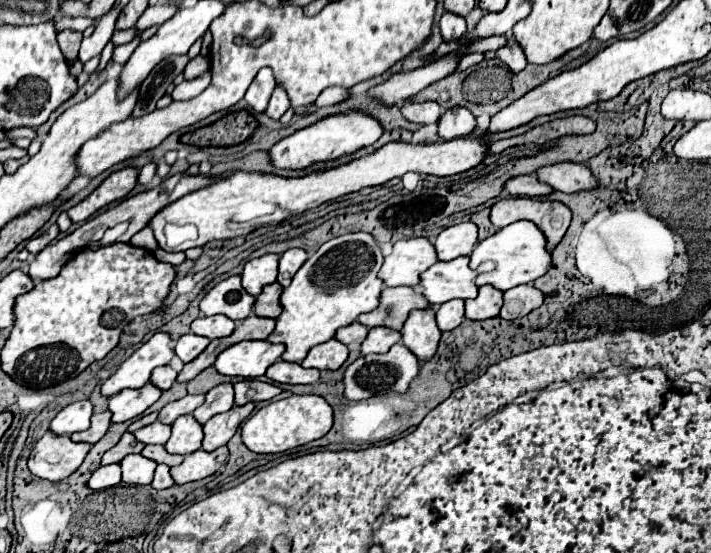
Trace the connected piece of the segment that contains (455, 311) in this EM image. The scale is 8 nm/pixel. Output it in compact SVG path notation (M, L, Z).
M449 300L441 304L437 310L437 326L441 330L453 330L463 322L465 316L465 300Z

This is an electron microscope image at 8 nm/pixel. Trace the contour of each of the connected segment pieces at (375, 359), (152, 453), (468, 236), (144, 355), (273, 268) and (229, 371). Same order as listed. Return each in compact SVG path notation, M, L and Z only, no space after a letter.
M397 342L385 354L359 356L353 364L347 366L345 378L343 378L345 398L357 402L357 400L365 400L365 398L385 394L385 392L405 394L409 390L409 384L419 376L419 372L421 372L421 364L419 364L419 360L415 360L415 354L409 348L403 348L401 342Z
M147 444L141 454L147 456L147 458L151 458L151 460L155 460L155 462L159 462L159 464L177 466L177 464L183 462L183 456L171 456L171 454L165 450L165 446L159 446L159 444L155 444L155 446L153 446L153 444Z
M473 222L449 226L435 240L439 260L453 260L457 256L467 256L473 252L475 244L477 244L477 224Z
M155 332L121 364L121 368L111 378L101 384L101 394L113 396L123 388L141 388L157 366L165 366L171 362L171 358L175 356L171 344L173 340L169 332Z
M263 254L259 258L253 258L243 268L243 286L253 296L259 296L259 292L277 280L279 274L279 254Z
M245 340L219 354L215 368L227 376L259 378L275 360L281 358L281 354L283 344L271 344L269 340Z

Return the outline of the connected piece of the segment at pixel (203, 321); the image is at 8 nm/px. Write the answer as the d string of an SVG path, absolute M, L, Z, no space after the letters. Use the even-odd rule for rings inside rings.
M199 316L191 324L191 332L199 336L207 336L211 340L215 338L225 338L235 330L235 322L227 316Z

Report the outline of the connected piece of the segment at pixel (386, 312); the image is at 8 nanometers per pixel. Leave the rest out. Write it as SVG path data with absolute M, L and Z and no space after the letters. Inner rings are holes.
M385 286L381 292L379 308L375 308L373 312L361 314L357 320L367 328L389 326L393 330L401 330L411 310L427 308L427 306L429 306L427 298L409 286L399 286L399 288Z

